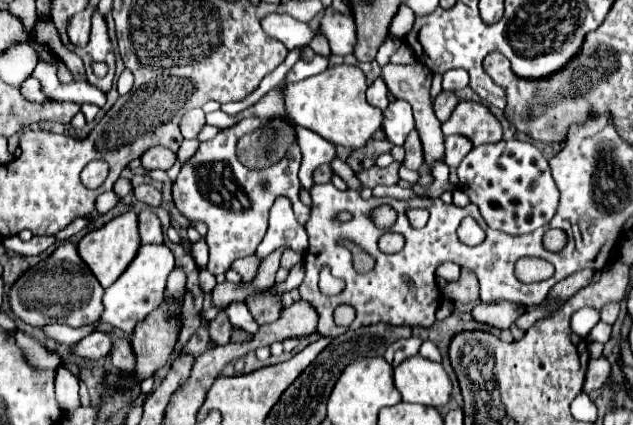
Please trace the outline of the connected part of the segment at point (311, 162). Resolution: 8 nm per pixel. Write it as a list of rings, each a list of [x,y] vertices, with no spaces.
[[[295,126],[297,130],[297,140],[301,144],[301,152],[303,152],[303,162],[301,162],[301,184],[303,188],[310,190],[314,185],[312,174],[313,170],[321,164],[331,164],[337,158],[337,150],[335,144],[323,140],[321,136],[317,136],[315,132],[309,132],[307,128]]]

